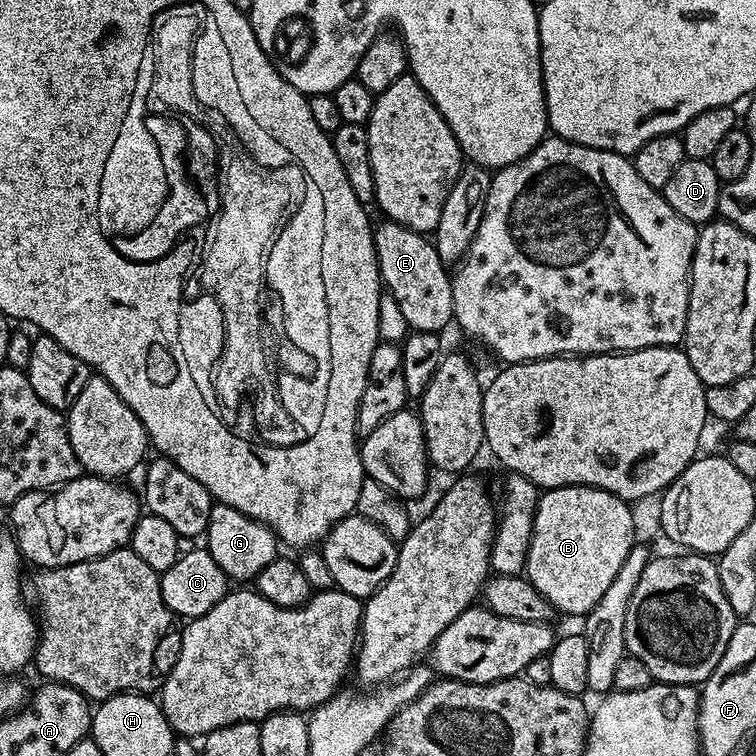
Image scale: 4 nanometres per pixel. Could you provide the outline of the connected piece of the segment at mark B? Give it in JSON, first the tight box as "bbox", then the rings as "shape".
{"bbox":[526,488,636,618],"shape":[[[550,488],[541,495],[534,514],[534,530],[530,538],[526,578],[550,602],[557,613],[583,618],[596,605],[598,598],[606,594],[610,582],[618,575],[626,554],[630,554],[634,543],[632,535],[636,524],[632,521],[629,501],[618,498],[601,488]]]}

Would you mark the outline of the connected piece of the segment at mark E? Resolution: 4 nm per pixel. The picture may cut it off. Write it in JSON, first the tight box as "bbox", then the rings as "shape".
{"bbox":[372,223,454,333],"shape":[[[383,223],[375,225],[372,237],[387,295],[398,302],[398,310],[402,310],[411,331],[443,333],[443,328],[454,320],[454,290],[444,259],[425,233],[415,232],[404,224]]]}

